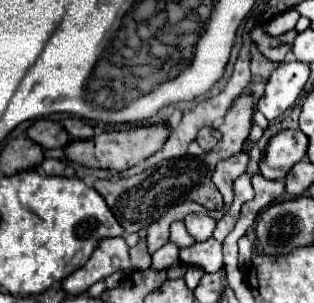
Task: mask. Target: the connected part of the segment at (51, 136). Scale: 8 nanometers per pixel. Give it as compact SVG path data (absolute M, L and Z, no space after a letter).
M40 119L40 121L34 121L30 127L28 127L28 137L38 143L40 147L46 147L46 149L56 149L56 147L64 147L70 137L68 133L64 131L62 125L58 125L56 121L52 119Z

